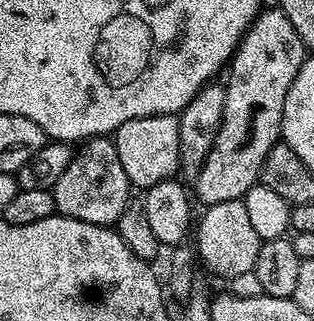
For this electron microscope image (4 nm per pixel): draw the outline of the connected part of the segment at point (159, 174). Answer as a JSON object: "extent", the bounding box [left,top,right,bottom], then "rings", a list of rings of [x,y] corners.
{"extent":[112,113,180,190],"rings":[[[173,113],[128,119],[128,123],[114,130],[112,140],[116,147],[116,155],[120,155],[124,175],[128,175],[135,190],[148,190],[156,183],[171,180],[179,172],[180,127],[178,118]]]}

